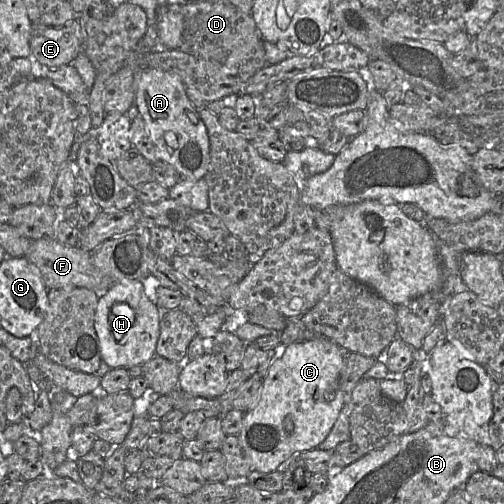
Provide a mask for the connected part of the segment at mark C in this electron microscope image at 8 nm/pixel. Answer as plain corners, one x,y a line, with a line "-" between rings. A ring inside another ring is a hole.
319,336
310,340
288,345
281,358
274,359
262,380
262,388
257,402
243,416
238,434
241,448
249,460
252,469
269,473
296,452
318,448
327,438
344,406
344,394
341,390
341,371
345,351
330,339
-
291,418
294,428
288,433
284,422

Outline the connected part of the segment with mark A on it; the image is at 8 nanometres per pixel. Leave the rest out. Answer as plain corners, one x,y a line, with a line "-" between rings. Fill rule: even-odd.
150,70
140,78
132,107
132,142
148,161
166,161
173,165
182,179
199,180
204,178
210,163
210,144
205,124
187,95
187,88
181,76
173,70

